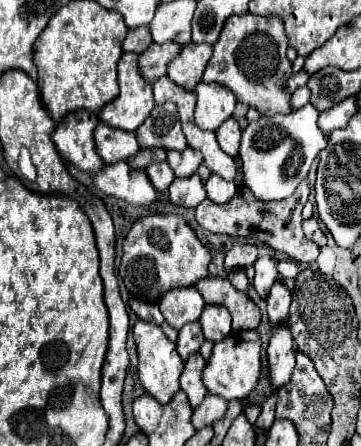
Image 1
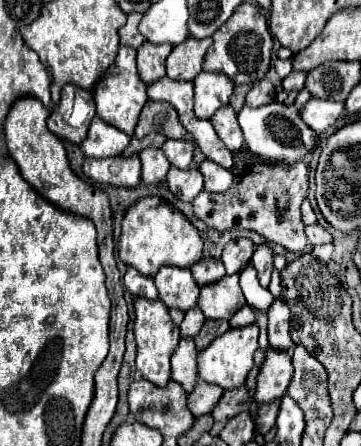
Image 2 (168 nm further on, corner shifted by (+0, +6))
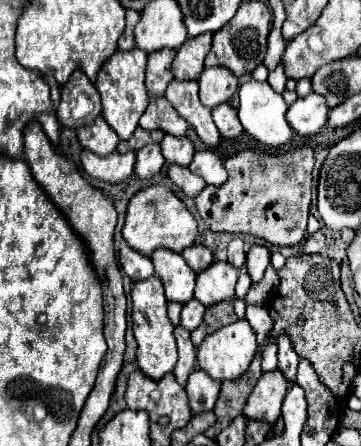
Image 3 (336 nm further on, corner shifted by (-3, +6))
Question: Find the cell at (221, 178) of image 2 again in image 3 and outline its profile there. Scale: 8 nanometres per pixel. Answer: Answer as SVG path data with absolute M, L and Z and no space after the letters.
M206 149L206 151L200 151L194 155L194 161L190 163L190 171L198 177L202 177L208 185L224 185L226 181L226 169L224 169L224 163L220 161L220 157Z

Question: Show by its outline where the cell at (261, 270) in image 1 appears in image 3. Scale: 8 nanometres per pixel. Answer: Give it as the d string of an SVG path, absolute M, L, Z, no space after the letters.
M252 245L252 249L248 251L248 273L252 277L252 281L260 281L264 277L266 267L270 265L270 251L262 245Z

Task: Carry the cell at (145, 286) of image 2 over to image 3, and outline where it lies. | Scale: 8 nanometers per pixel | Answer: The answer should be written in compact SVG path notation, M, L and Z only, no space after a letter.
M126 243L120 245L120 259L118 261L120 261L124 273L130 277L130 281L144 281L154 275L152 261L144 255L136 253L134 249L130 249Z

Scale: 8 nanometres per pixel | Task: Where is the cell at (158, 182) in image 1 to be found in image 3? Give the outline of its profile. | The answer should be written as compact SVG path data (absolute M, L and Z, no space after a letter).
M146 145L144 149L136 151L134 173L140 179L150 179L162 169L162 165L164 165L164 155L160 151L160 145Z

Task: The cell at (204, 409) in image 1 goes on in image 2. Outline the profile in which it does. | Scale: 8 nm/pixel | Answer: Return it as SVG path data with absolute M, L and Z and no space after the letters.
M197 381L193 391L187 395L189 411L193 413L193 417L207 415L217 405L221 395L223 395L223 389L219 385L213 385L213 383L207 383L207 381Z

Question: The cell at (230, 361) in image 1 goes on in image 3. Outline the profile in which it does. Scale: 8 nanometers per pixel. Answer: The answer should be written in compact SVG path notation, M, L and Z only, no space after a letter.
M238 319L236 323L226 325L222 329L214 331L212 335L208 335L196 353L198 367L216 381L232 381L236 377L240 377L242 373L246 373L254 355L256 355L256 335L246 319Z

